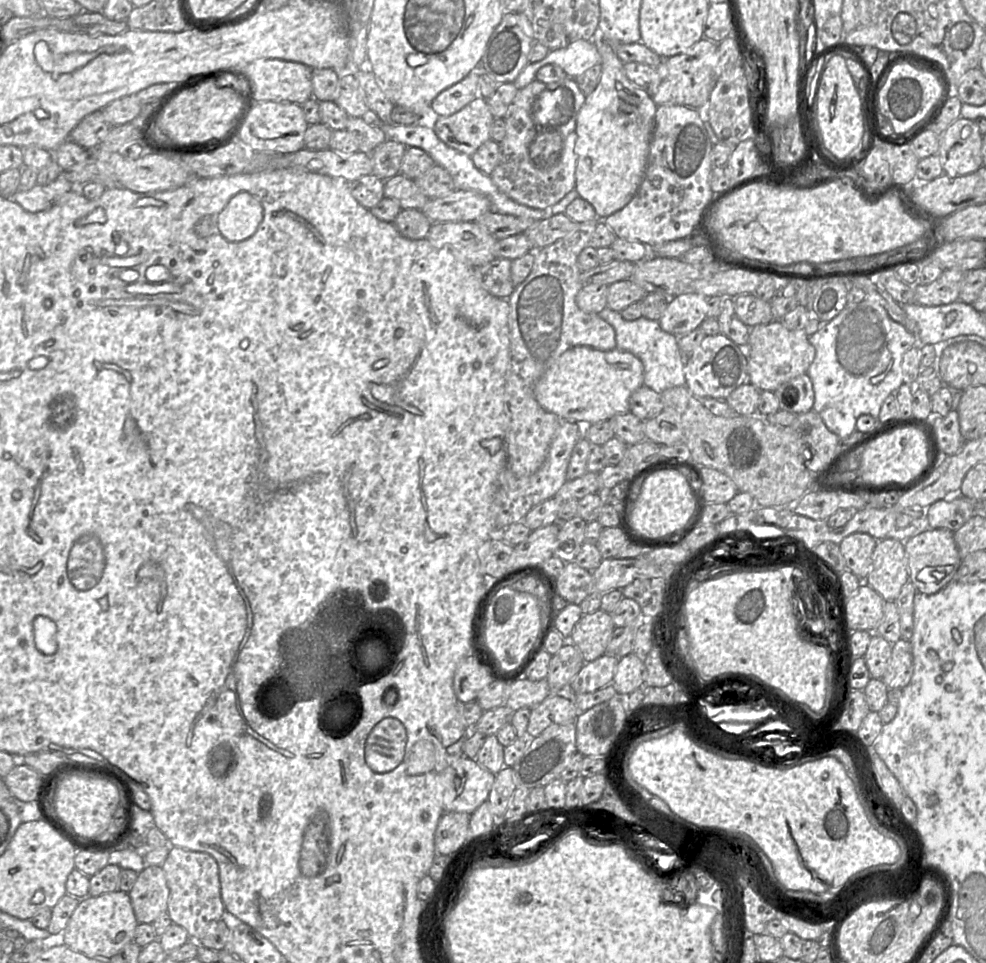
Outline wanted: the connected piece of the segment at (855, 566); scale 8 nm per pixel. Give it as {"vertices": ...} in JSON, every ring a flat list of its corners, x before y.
{"vertices":[[854,532,846,536,839,544,846,569,862,581,865,581,871,571,872,553,876,544,876,539,861,532]]}

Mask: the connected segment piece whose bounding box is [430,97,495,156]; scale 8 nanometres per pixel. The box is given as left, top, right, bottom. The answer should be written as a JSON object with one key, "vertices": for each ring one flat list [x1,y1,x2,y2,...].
{"vertices":[[476,97,452,115,433,115,430,123,446,145,471,156,485,141,491,139,490,129,494,118,485,99]]}

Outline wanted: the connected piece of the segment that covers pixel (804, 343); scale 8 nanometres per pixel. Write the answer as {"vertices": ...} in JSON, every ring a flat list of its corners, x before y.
{"vertices":[[781,320,750,328,746,345,749,382,760,391,775,391,782,383,807,373,816,350,804,331,792,331]]}

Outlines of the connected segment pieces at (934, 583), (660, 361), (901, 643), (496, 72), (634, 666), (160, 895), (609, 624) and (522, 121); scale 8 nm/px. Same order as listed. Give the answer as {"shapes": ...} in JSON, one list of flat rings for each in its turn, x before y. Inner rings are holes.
{"shapes":[[[928,529,904,542,909,581,917,592,934,594,956,578,961,563,953,532,948,529]],[[605,307,599,316,608,322,615,330,616,348,635,355,644,365,644,385,657,393,666,389,685,386,684,374,685,358,678,347,678,337,664,331,659,321,645,317,628,321,620,312]],[[899,639,892,644,892,653,881,680,888,688,903,689,910,682,912,675,913,654,911,642]],[[505,12,488,41,481,69,498,84,513,83,529,63,533,43,532,29,523,13]],[[630,653,618,661,612,681,617,693,627,697,638,688,643,688,646,680,644,661,634,653]],[[146,865,128,893,138,923,152,923,167,912,169,888,161,866]],[[599,609,582,615,566,641,578,648,584,662,591,662,605,654,615,628,611,614]],[[570,77,553,83,535,79,518,90,503,117,506,134,498,143,500,159,489,175,502,193,521,205,550,209,575,189,576,121,585,100,575,78]]]}

